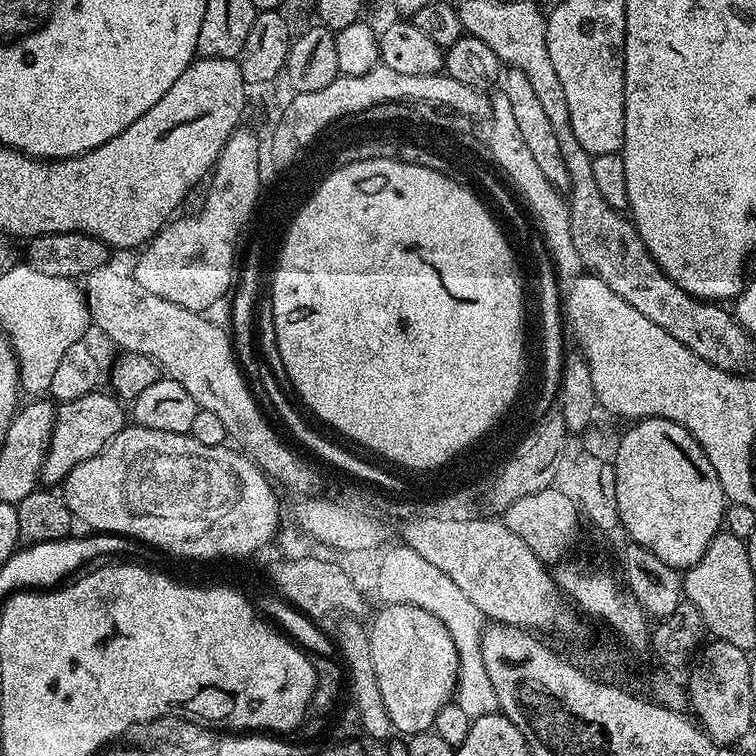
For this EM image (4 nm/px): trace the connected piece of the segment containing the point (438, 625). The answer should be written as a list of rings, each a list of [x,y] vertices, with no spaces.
[[[385,604],[379,609],[381,612],[373,618],[370,623],[370,651],[374,657],[374,674],[378,674],[378,690],[382,690],[382,702],[386,705],[386,714],[390,714],[390,722],[393,729],[397,733],[403,734],[405,737],[413,736],[419,732],[427,732],[433,727],[438,718],[438,712],[444,706],[449,704],[453,699],[456,691],[456,679],[458,678],[458,650],[454,646],[454,638],[450,638],[450,630],[446,630],[446,626],[442,626],[442,622],[438,622],[438,618],[434,618],[434,614],[430,614],[428,610],[422,610],[413,604]]]

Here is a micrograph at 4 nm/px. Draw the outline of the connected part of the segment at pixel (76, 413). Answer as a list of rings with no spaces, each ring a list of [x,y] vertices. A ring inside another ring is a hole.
[[[97,390],[82,398],[60,404],[56,409],[56,422],[48,453],[40,471],[41,481],[48,486],[63,485],[64,479],[68,477],[70,470],[74,470],[74,466],[94,458],[94,454],[101,452],[125,426],[125,405],[111,391]]]

